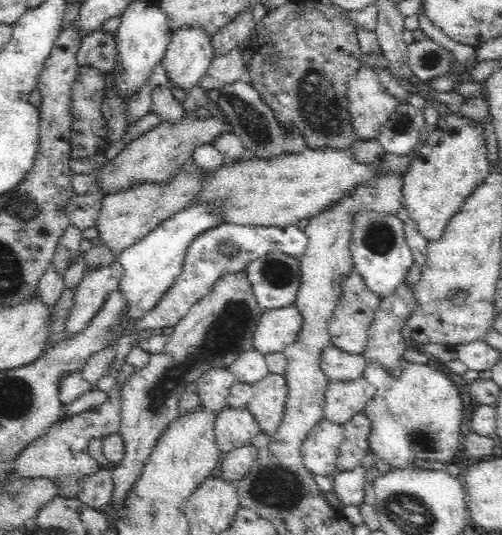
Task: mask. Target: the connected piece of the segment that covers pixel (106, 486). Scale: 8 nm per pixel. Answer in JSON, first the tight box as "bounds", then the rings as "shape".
{"bounds":[77,468,113,513],"shape":[[[110,468],[84,477],[78,485],[77,499],[85,506],[92,507],[101,513],[112,500],[113,480]]]}

